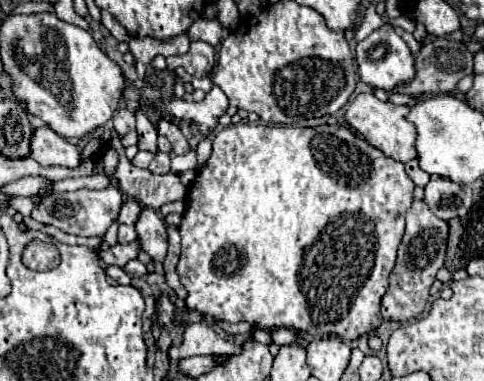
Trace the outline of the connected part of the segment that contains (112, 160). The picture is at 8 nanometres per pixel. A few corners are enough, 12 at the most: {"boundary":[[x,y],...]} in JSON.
{"boundary":[[109,148],[102,157],[104,173],[112,175],[119,162],[119,154]]}

